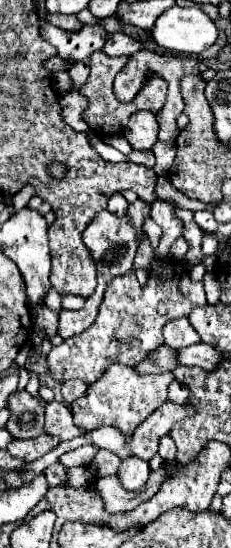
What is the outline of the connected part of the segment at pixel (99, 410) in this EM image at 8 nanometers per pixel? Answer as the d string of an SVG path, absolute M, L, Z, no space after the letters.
M113 363L105 375L93 385L89 385L87 393L71 403L73 421L77 427L85 431L99 429L103 425L117 427L123 435L131 437L131 433L157 409L167 401L167 387L173 381L173 373L165 375L141 375L133 367Z

